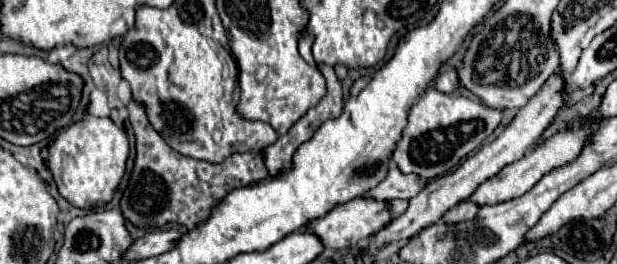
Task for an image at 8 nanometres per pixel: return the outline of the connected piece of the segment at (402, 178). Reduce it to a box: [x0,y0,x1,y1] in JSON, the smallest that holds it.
[365,161,427,201]

